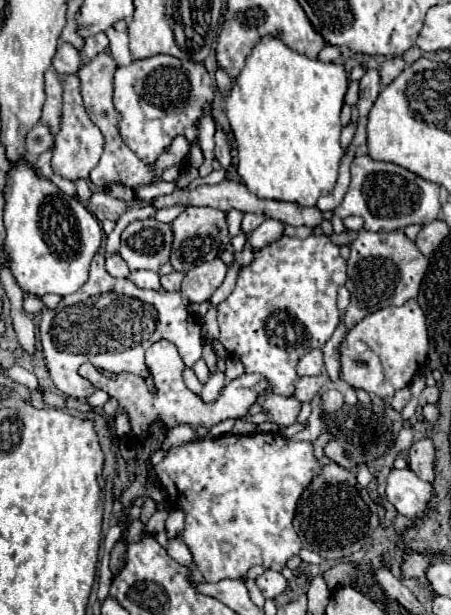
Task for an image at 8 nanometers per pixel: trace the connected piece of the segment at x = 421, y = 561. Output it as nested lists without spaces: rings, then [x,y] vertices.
[[[405,555],[403,563],[401,563],[401,571],[403,577],[407,579],[415,579],[423,589],[427,587],[427,577],[425,577],[425,569],[427,565],[433,561],[433,557],[427,555]]]

